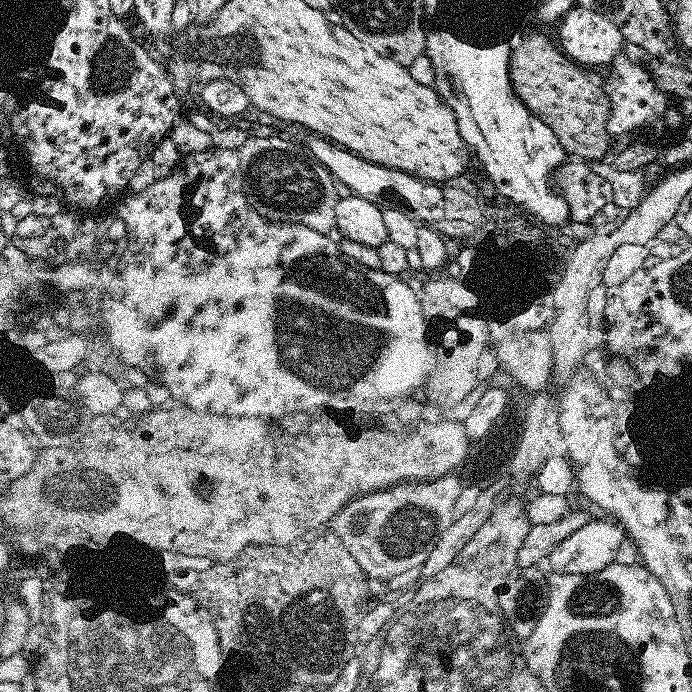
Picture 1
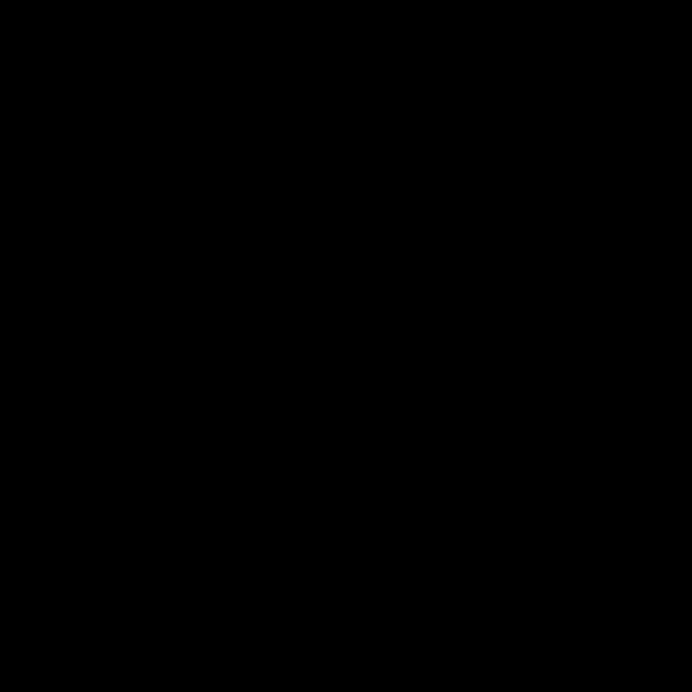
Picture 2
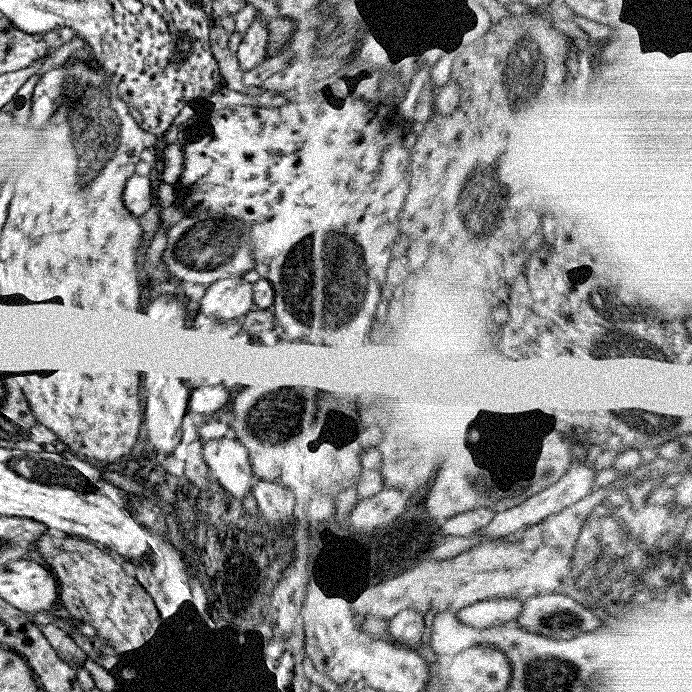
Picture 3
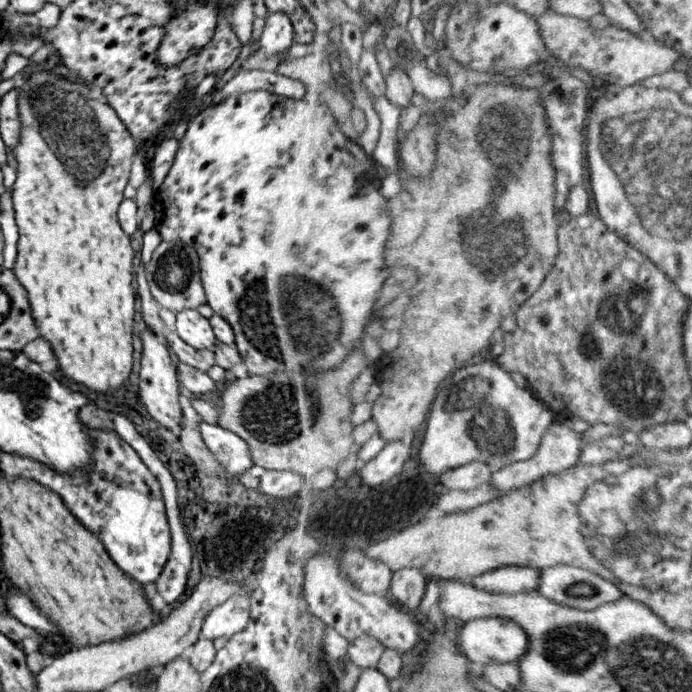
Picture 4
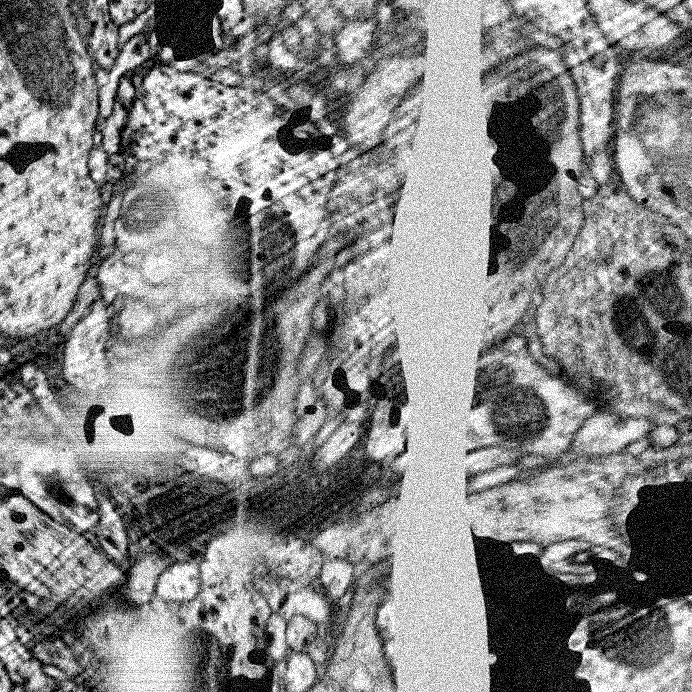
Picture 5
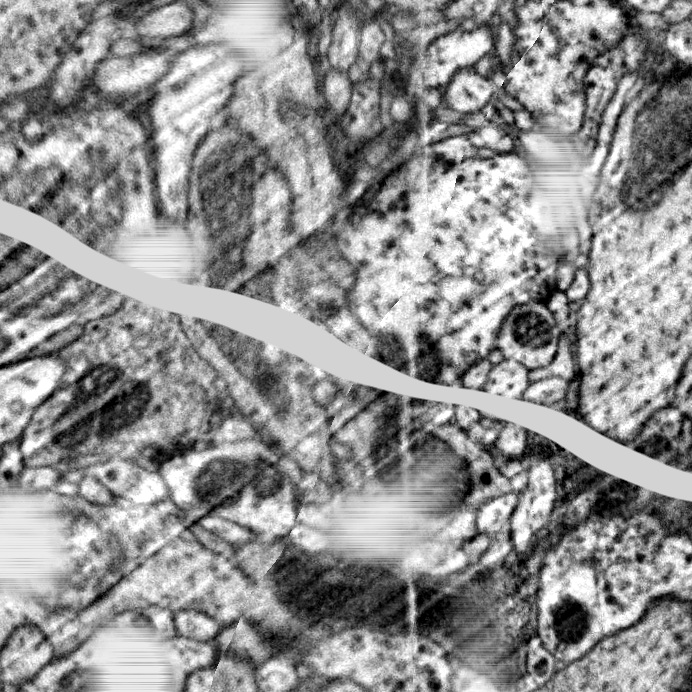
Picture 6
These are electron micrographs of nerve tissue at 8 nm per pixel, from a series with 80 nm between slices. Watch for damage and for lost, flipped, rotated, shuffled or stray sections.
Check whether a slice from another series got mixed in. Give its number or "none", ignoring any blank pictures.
none

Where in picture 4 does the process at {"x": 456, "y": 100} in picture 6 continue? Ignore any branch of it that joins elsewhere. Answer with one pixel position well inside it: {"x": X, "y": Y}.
{"x": 278, "y": 35}

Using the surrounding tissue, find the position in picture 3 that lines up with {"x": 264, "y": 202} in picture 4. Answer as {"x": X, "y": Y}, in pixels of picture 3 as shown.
{"x": 295, "y": 179}

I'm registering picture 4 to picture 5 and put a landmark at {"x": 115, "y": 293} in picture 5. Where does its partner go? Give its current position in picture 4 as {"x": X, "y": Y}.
{"x": 162, "y": 344}

